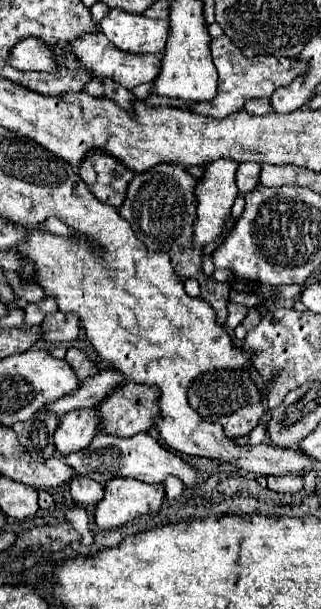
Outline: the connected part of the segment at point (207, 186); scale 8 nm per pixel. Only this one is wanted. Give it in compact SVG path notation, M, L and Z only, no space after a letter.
M217 160L217 164L211 164L209 168L205 168L205 176L195 188L195 196L199 200L199 206L197 206L197 220L195 220L195 234L193 234L195 242L193 244L205 246L219 236L219 232L231 212L231 206L239 194L239 188L235 184L237 166L239 164L233 164L233 160Z

